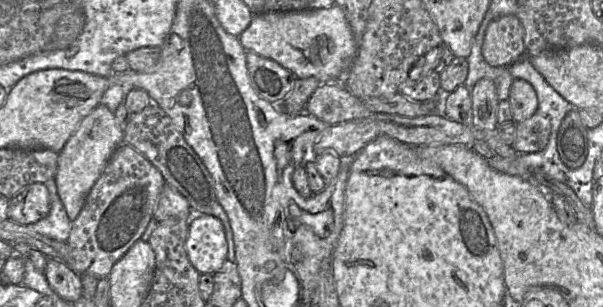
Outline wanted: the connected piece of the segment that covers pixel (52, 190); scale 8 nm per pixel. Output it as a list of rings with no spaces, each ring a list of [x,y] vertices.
[[[55,179],[45,183],[50,196],[50,209],[48,214],[32,224],[32,228],[39,234],[60,242],[67,242],[72,222],[58,195]]]

